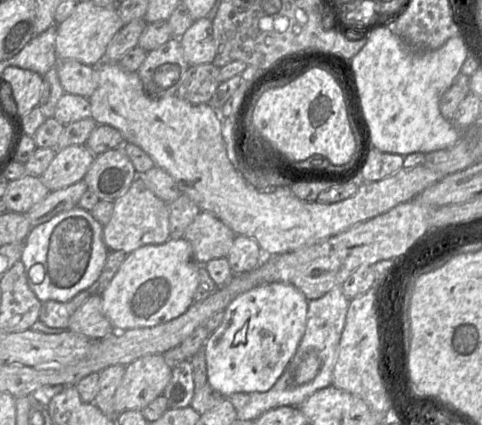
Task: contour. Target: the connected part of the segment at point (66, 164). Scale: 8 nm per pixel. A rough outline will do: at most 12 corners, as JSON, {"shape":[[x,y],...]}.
{"shape":[[86,145],[57,150],[40,179],[50,192],[84,180]]}

